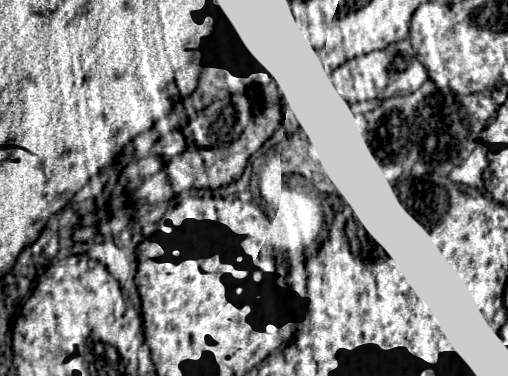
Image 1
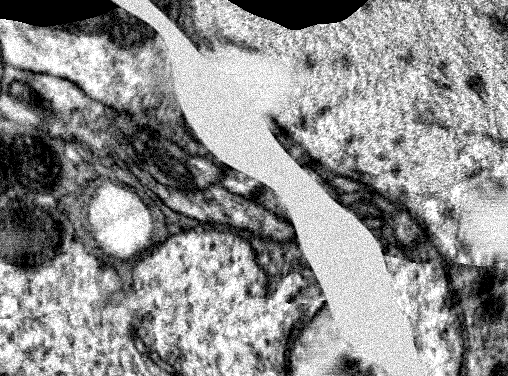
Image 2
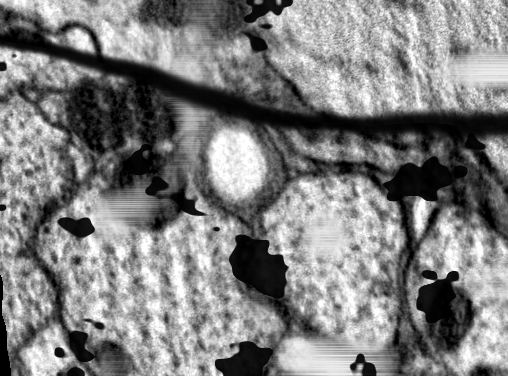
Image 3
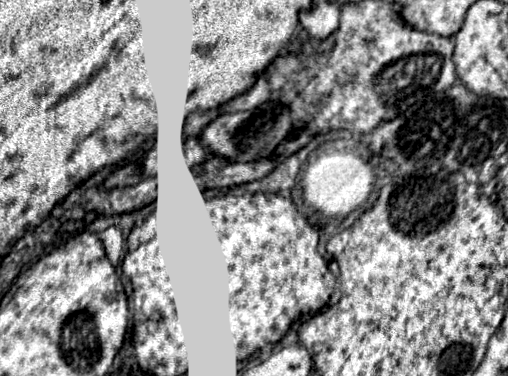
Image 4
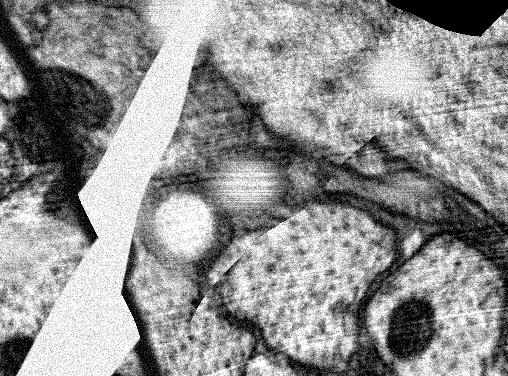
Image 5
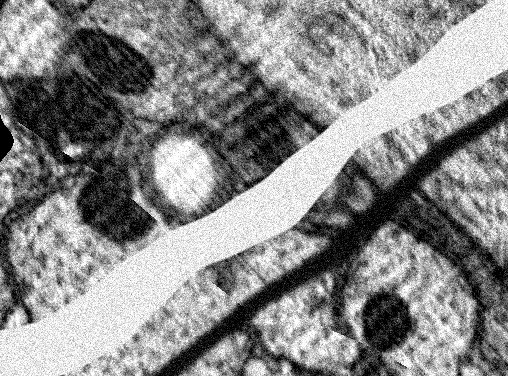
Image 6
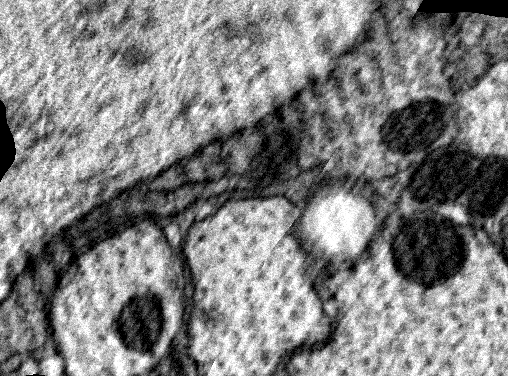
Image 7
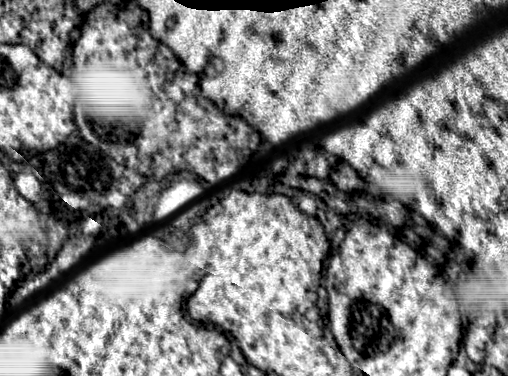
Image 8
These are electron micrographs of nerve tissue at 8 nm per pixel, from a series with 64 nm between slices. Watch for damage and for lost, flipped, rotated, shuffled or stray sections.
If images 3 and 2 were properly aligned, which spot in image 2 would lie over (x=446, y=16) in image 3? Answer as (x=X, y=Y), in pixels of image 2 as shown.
(x=391, y=18)

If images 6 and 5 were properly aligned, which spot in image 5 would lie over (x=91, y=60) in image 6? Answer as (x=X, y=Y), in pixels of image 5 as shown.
(x=57, y=99)

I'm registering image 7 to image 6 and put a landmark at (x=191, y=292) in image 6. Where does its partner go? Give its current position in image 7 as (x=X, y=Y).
(x=382, y=289)

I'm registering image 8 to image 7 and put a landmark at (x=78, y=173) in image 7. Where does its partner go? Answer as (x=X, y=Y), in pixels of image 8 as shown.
(x=434, y=176)

